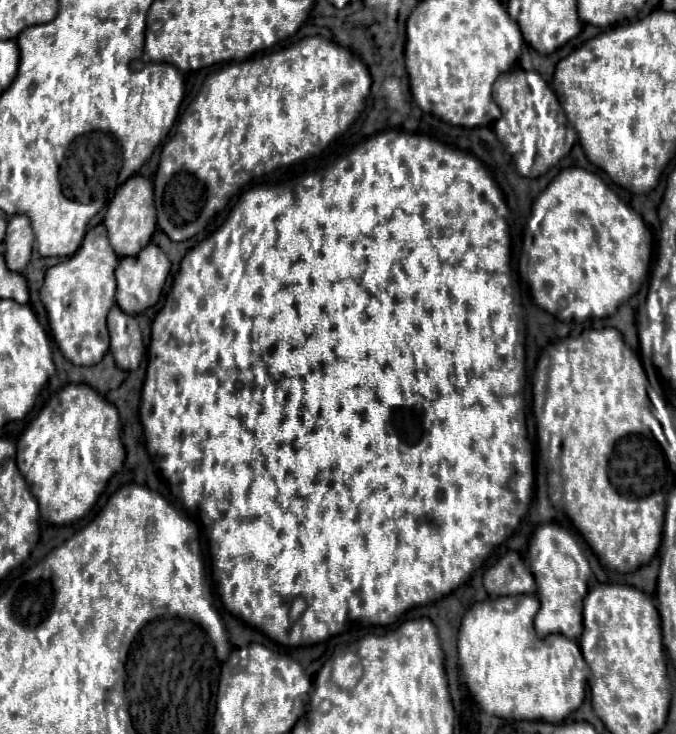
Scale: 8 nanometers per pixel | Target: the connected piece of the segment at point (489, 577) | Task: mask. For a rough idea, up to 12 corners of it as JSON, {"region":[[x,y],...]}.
{"region":[[517,552],[483,576],[489,596],[535,594],[535,580]]}

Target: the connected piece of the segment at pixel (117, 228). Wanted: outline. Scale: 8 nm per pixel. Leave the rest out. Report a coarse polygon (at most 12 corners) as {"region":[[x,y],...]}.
{"region":[[131,176],[103,220],[117,256],[137,256],[157,228],[153,184]]}

